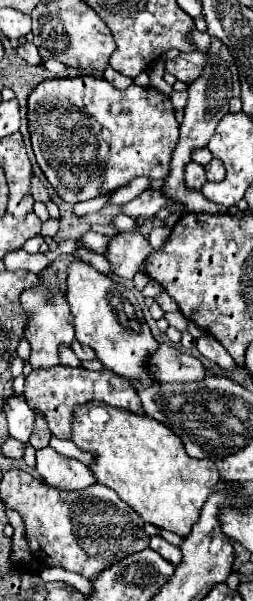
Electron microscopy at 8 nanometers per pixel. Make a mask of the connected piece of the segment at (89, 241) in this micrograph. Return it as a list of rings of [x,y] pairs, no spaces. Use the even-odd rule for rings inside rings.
[[[87,231],[83,237],[81,237],[83,245],[87,249],[91,249],[95,255],[103,255],[105,249],[107,249],[107,243],[109,243],[109,237],[107,235],[101,235],[101,233],[95,233],[95,231]]]

